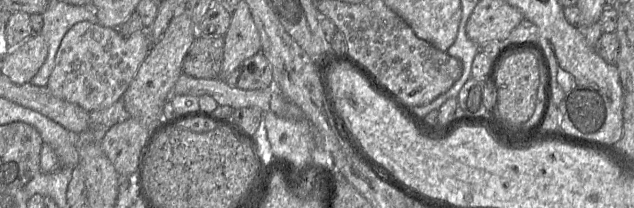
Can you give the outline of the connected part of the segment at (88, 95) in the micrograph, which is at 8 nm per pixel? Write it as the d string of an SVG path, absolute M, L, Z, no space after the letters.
M89 21L78 22L61 41L46 87L57 98L88 112L107 108L122 99L149 54L150 46L151 41L145 31L123 37L118 29Z

